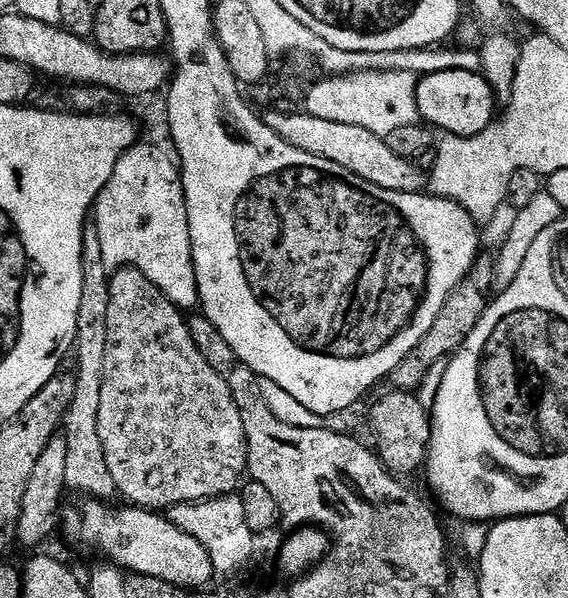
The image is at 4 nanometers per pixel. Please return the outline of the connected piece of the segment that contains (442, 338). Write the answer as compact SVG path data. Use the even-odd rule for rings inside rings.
M485 256L478 257L469 269L468 276L461 281L461 285L451 292L451 296L447 296L447 304L443 304L443 312L439 312L435 324L431 324L431 332L427 332L427 336L423 336L423 340L419 340L417 347L409 353L407 360L403 360L403 364L399 364L399 368L395 368L389 373L388 381L391 383L392 389L420 391L419 388L424 384L425 377L432 372L433 365L441 361L444 363L452 358L457 349L465 343L467 336L471 336L471 332L479 324L481 313L485 311L485 307L490 301L489 290L493 289L494 259L492 257L485 258Z

